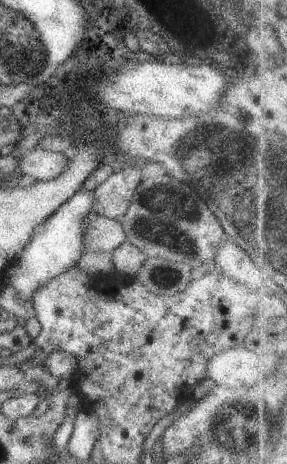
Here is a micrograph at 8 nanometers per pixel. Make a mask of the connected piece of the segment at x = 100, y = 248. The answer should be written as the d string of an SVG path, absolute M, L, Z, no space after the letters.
M94 213L87 216L85 228L83 243L88 251L111 253L127 242L127 234L120 220Z

